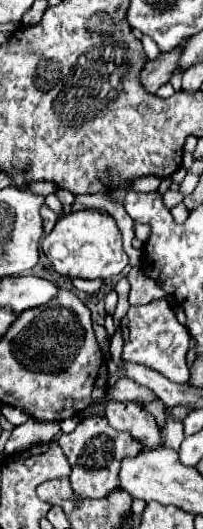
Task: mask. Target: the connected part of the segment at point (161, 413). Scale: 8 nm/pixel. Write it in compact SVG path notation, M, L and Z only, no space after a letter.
M154 401L152 403L146 403L144 404L144 408L152 413L156 419L156 423L158 423L158 429L160 429L160 433L162 433L162 425L166 423L166 414L165 414L165 408L162 401Z

